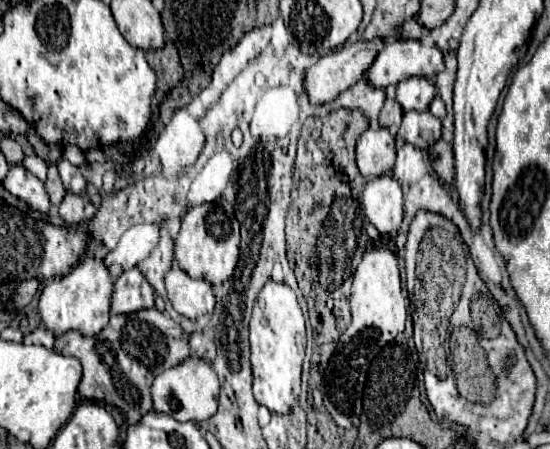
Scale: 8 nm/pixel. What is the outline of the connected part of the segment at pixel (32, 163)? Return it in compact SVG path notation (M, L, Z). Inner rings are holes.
M33 154L33 156L27 156L27 158L23 160L23 164L25 164L25 168L29 168L39 180L45 180L45 176L47 176L47 162L45 162L43 158L39 158L37 154Z

